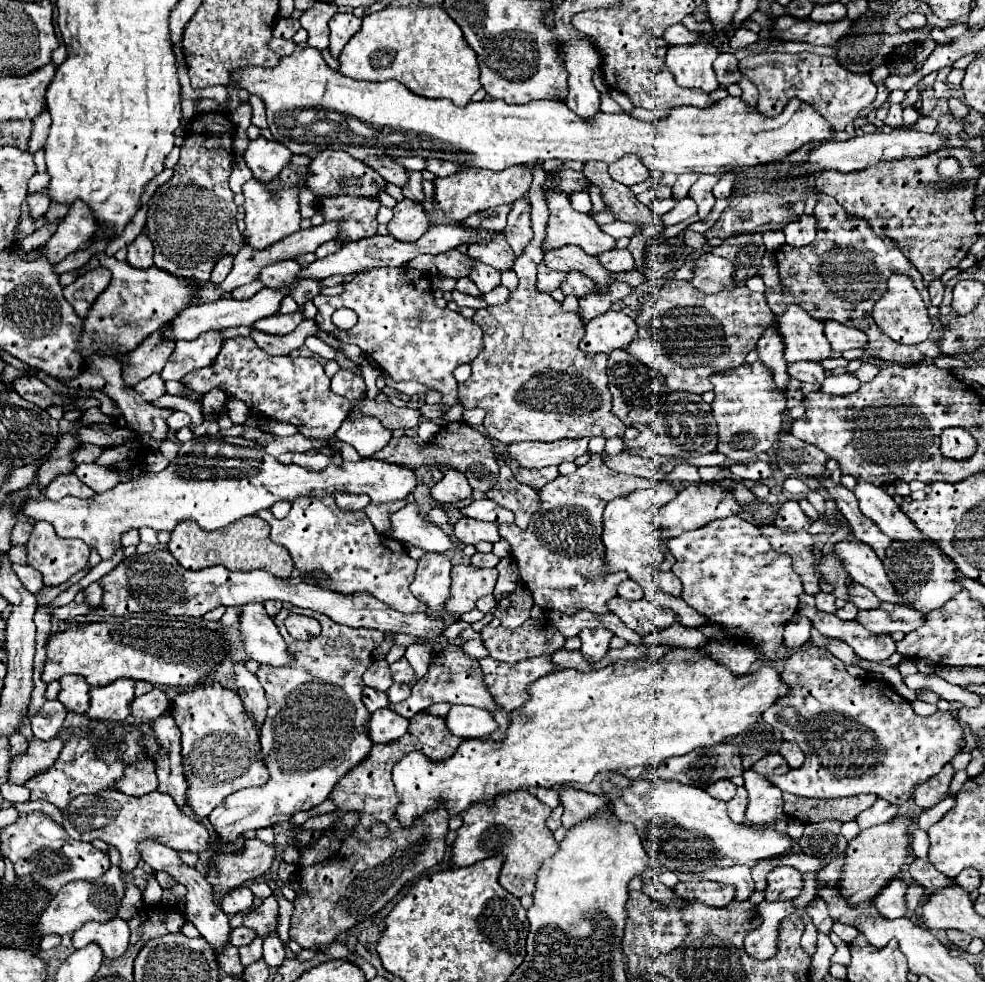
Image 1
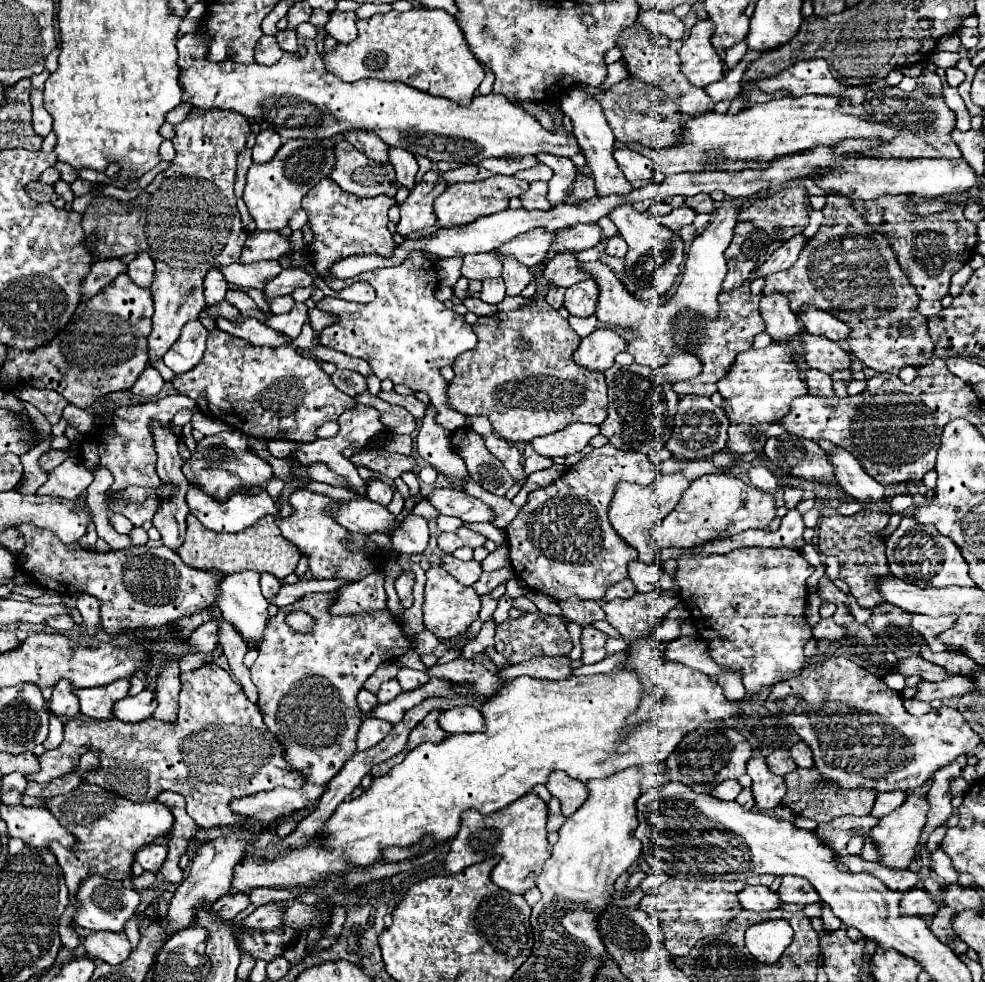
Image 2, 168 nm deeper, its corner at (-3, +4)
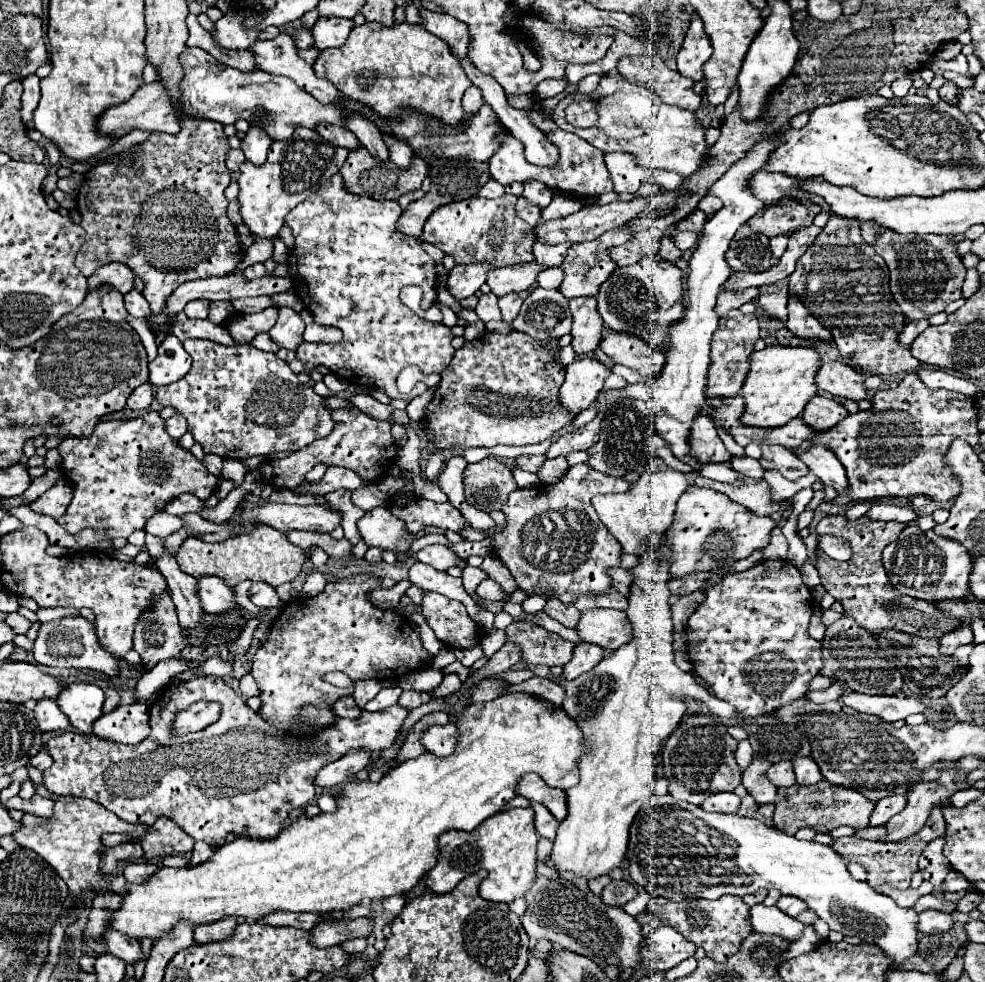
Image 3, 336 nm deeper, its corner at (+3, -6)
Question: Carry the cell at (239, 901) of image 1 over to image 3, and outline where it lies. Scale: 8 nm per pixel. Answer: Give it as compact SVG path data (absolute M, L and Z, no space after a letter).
M220 918L220 922L208 922L206 926L196 926L194 930L194 940L198 944L204 942L216 942L216 940L224 940L228 938L234 928L236 928L236 918Z

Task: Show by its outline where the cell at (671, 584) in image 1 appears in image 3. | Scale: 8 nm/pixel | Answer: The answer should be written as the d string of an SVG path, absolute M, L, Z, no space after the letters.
M616 566L616 568L608 568L608 574L612 576L612 586L614 586L620 594L628 596L628 594L630 594L630 586L632 586L632 582L634 582L632 574L630 574L628 570L620 568L620 566Z

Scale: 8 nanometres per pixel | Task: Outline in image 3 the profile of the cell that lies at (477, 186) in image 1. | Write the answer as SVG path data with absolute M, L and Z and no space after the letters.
M504 194L500 198L468 198L460 202L450 202L448 206L440 206L434 210L432 218L424 224L422 240L432 242L442 252L454 256L456 264L470 262L492 262L498 268L512 266L516 262L532 262L532 232L530 226L520 220L514 212L518 196Z

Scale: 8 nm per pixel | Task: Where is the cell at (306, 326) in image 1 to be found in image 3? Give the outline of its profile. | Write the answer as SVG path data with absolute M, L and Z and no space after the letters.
M210 320L174 322L172 334L176 334L180 340L204 338L204 340L212 340L212 342L218 342L218 344L224 344L224 346L236 344L236 340L232 338L232 334L228 334L228 330L224 330L222 324L214 324Z

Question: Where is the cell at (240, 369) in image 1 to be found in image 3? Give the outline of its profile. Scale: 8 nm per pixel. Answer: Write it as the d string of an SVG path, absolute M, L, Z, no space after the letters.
M186 340L184 350L194 360L190 372L172 386L160 386L156 400L162 406L174 406L188 420L188 432L202 444L206 454L220 454L222 458L234 460L268 456L282 450L300 450L332 432L332 410L324 406L324 398L320 398L312 386L302 384L290 366L274 352L262 352L252 344L222 346L210 340Z

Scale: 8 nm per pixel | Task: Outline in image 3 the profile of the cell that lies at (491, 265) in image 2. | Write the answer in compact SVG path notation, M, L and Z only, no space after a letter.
M528 262L528 266L508 266L508 268L496 268L488 272L488 284L496 296L504 296L508 292L522 292L536 282L536 274L544 270L536 262Z

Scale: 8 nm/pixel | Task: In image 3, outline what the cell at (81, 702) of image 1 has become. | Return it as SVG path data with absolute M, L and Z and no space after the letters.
M40 700L34 708L34 716L38 720L38 726L42 732L56 732L56 730L66 730L70 726L68 716L58 708L54 700Z

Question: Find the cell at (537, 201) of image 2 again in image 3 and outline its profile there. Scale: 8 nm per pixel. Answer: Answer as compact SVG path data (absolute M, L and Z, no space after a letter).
M528 180L524 184L524 194L522 196L528 198L528 202L532 202L532 204L536 204L540 208L546 208L550 204L550 200L552 200L552 192L544 184L540 184L536 180Z

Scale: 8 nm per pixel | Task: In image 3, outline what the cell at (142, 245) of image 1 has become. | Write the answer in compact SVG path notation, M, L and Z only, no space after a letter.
M136 288L130 290L130 292L124 296L124 302L126 302L128 312L130 312L132 316L136 316L136 318L146 318L146 316L150 314L150 306L148 306L144 294L138 292Z

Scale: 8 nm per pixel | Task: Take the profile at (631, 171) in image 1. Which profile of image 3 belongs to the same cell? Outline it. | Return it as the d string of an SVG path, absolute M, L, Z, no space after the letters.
M610 152L610 154L604 154L604 162L616 192L636 194L652 178L652 172L644 166L638 166L632 154Z

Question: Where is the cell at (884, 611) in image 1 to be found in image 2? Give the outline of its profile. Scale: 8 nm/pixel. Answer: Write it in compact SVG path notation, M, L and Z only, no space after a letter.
M912 614L912 628L918 630L928 643L933 653L938 653L946 650L946 646L938 640L938 636L952 628L956 624L958 616L940 616L940 618L930 618L930 616L918 616Z

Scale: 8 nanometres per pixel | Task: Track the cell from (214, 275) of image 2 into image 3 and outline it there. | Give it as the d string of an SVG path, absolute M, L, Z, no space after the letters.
M202 298L202 300L188 302L184 312L186 312L188 318L208 318L208 308L210 308L210 302Z

